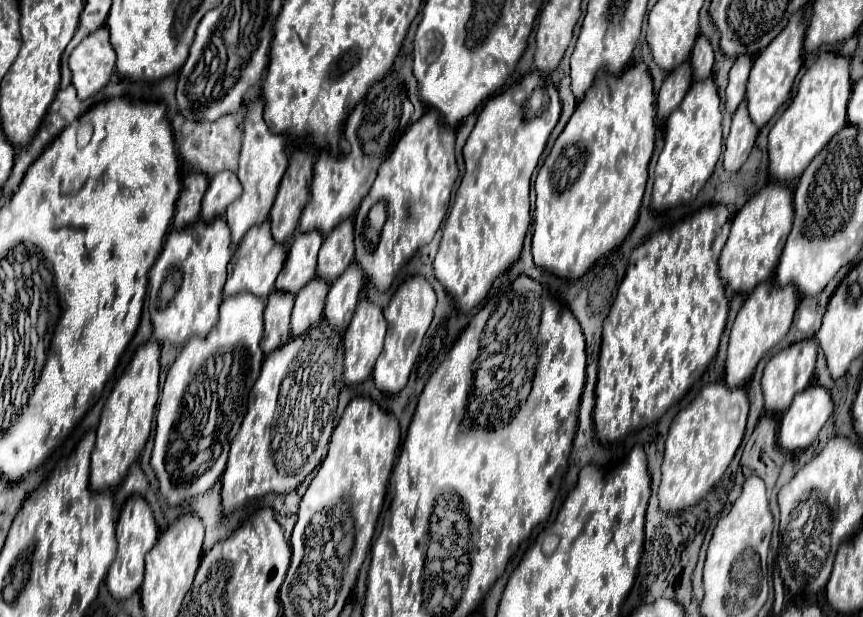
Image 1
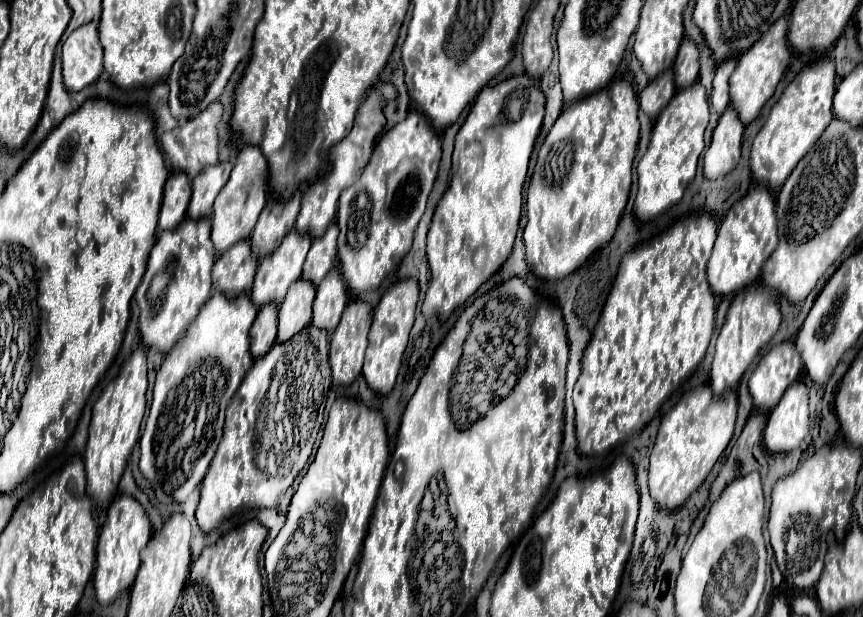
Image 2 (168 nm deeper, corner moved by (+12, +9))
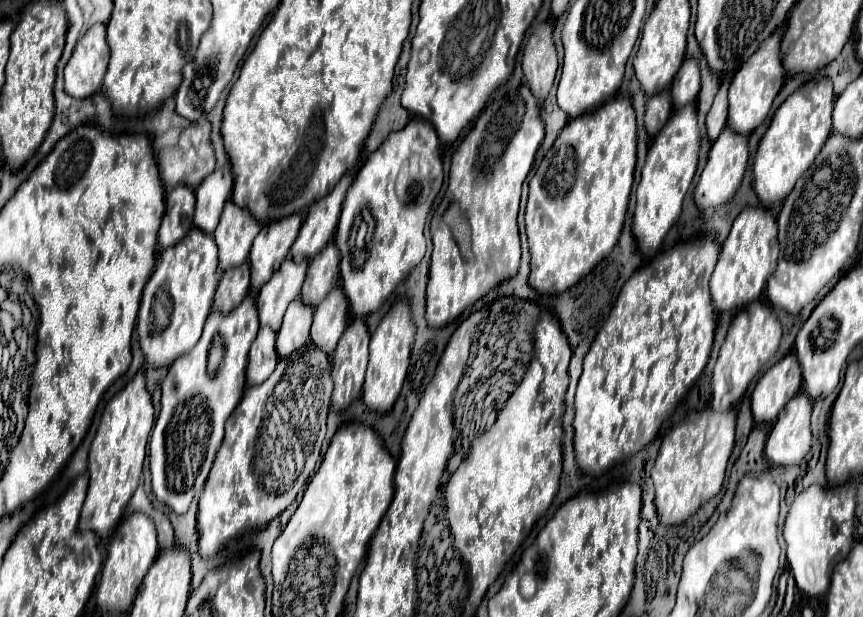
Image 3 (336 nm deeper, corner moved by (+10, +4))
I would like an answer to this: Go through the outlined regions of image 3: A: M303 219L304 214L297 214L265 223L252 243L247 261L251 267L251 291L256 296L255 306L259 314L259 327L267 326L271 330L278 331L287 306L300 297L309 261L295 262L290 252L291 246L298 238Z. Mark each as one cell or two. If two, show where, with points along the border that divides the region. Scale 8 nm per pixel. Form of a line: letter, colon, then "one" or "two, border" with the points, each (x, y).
A: two, border (289, 255), (281, 262), (255, 295)

